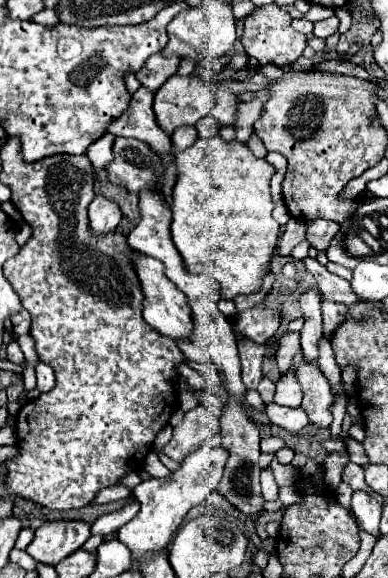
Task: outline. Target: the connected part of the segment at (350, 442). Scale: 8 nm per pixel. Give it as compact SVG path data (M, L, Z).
M347 437L345 443L347 443L347 447L349 447L349 457L351 457L353 463L357 463L357 465L361 465L361 467L369 465L369 459L367 459L361 443L357 443L353 437Z

